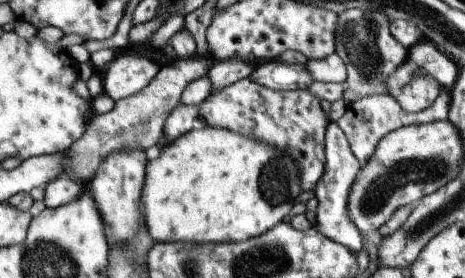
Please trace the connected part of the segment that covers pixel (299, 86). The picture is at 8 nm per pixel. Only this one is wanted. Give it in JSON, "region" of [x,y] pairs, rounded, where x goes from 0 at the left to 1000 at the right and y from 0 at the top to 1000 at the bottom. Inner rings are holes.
{"region":[[[604,212],[553,227],[535,281],[555,306],[606,327],[652,324],[675,299],[658,223],[628,234]]]}

